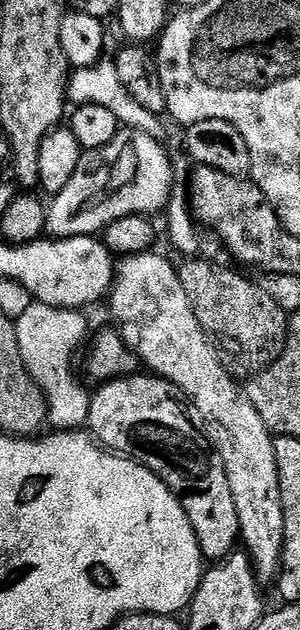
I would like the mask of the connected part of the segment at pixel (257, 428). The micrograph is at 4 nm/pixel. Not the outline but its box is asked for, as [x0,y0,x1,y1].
[110,253,284,584]

